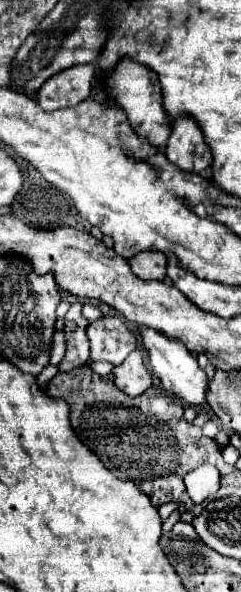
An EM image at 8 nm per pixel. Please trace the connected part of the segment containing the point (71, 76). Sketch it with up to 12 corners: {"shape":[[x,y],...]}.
{"shape":[[93,64],[55,74],[37,90],[45,112],[91,96]]}

